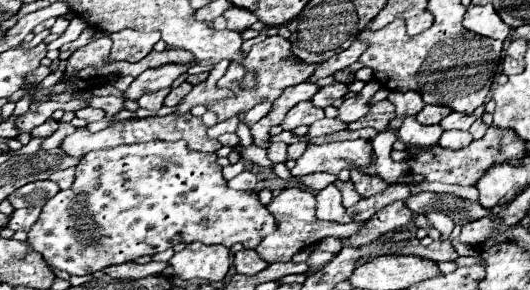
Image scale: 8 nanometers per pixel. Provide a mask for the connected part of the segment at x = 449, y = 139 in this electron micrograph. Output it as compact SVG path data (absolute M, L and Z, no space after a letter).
M452 130L452 132L444 132L438 140L438 146L442 148L448 148L448 150L460 150L464 146L468 146L472 142L472 136L470 132L458 132L458 130Z

